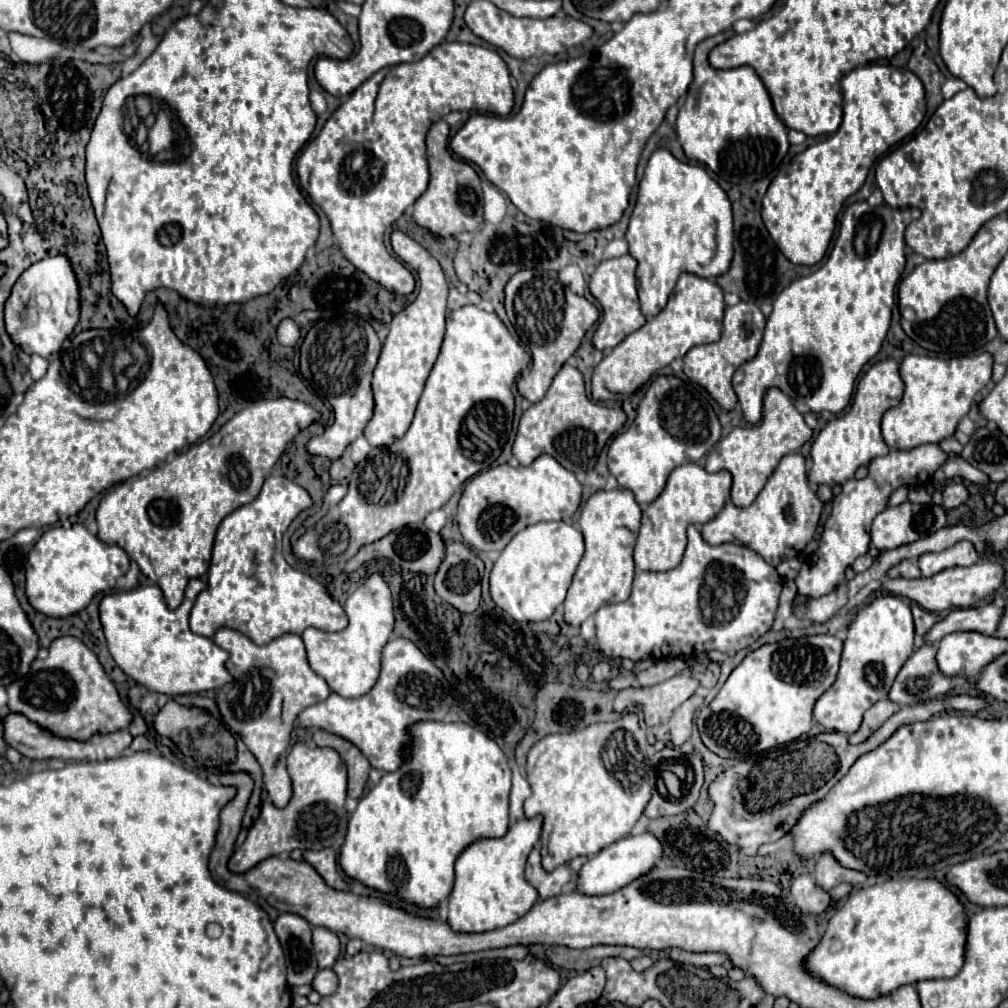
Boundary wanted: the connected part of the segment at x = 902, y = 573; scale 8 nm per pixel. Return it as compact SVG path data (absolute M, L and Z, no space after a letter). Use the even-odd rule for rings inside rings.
M904 560L888 572L890 578L920 578L920 568L912 560Z

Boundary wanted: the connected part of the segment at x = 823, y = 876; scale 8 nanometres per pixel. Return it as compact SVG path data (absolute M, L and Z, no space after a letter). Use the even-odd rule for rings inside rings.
M822 852L816 860L816 872L814 872L816 882L824 888L824 890L832 890L836 884L840 882L848 882L852 886L864 884L866 882L866 874L858 872L858 870L850 870L844 868L834 856L832 852Z

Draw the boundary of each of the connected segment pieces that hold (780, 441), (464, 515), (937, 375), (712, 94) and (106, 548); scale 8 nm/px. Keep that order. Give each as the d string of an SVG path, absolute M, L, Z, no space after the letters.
M772 388L764 396L764 410L760 424L752 428L734 428L726 438L722 438L710 450L706 460L706 470L708 472L728 470L732 474L732 502L744 508L756 500L756 496L764 488L764 482L768 482L768 478L776 470L778 462L786 454L798 452L800 446L810 438L812 438L812 428L808 428L804 416L796 410L796 406L782 390Z
M542 454L530 466L512 468L510 464L502 464L470 478L462 492L456 520L468 546L482 552L504 550L508 542L530 524L570 520L580 506L580 498L582 486L576 476L552 456Z
M988 352L974 354L974 356L953 356L952 358L937 355L918 356L918 354L910 354L910 356L906 356L902 360L900 374L902 374L902 380L906 384L904 398L902 398L902 402L898 406L890 408L884 414L884 418L882 418L882 436L884 436L884 442L890 448L912 450L916 446L936 444L936 442L942 442L942 440L954 436L960 418L968 414L968 410L970 410L970 406L974 402L974 396L988 384L990 376L992 376L992 356Z
M732 30L720 32L712 38L702 40L696 46L694 54L694 82L688 90L686 102L678 112L676 118L676 134L682 142L682 148L690 160L698 160L706 164L712 172L716 172L720 178L726 178L728 182L752 182L752 178L766 178L772 172L778 170L782 158L788 152L788 128L782 124L782 120L776 116L772 108L772 100L768 96L768 90L764 88L762 80L752 68L732 68L732 70L716 70L710 66L708 55L720 42L734 36Z
M82 524L50 528L34 544L26 564L26 596L34 610L50 618L68 618L84 610L98 592L108 592L130 568L130 558L120 546L100 542Z

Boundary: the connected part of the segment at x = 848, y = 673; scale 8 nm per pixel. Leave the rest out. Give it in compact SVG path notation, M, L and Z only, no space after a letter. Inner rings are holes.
M882 594L878 596L872 604L864 606L856 620L850 624L848 628L848 638L844 640L844 652L842 652L842 662L840 662L840 672L836 682L818 698L816 706L814 706L814 718L832 732L844 732L844 734L854 734L864 718L864 712L878 702L880 698L888 698L890 686L896 678L896 674L900 672L900 668L904 666L904 662L912 656L914 652L914 620L912 620L912 612L910 606L900 598L900 596L892 596L892 594Z

